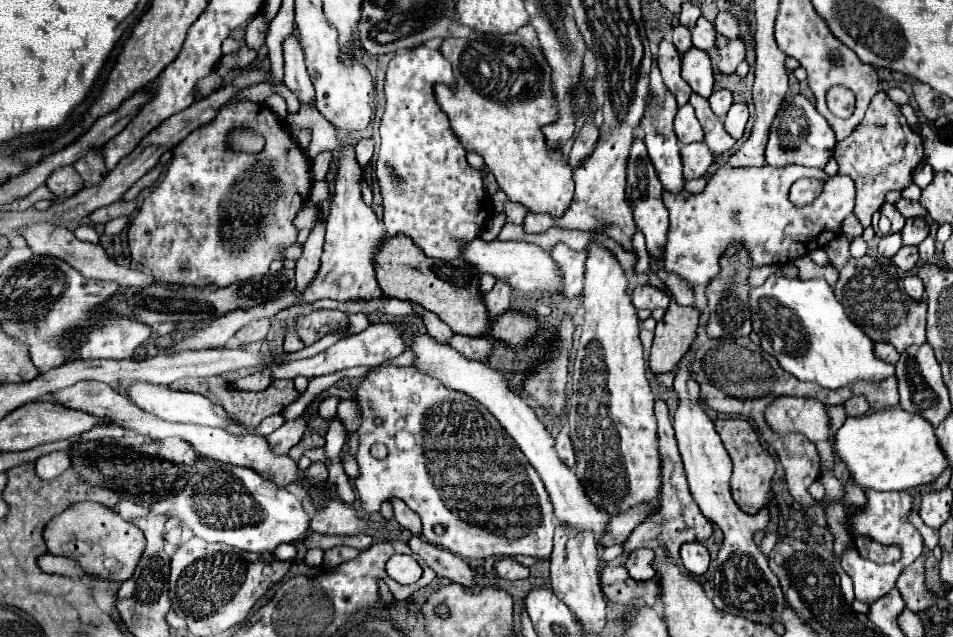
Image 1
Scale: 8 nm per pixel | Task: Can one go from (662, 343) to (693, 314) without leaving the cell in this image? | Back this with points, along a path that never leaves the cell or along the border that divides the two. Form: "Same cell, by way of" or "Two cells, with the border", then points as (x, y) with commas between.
Same cell, by way of (676, 327)

